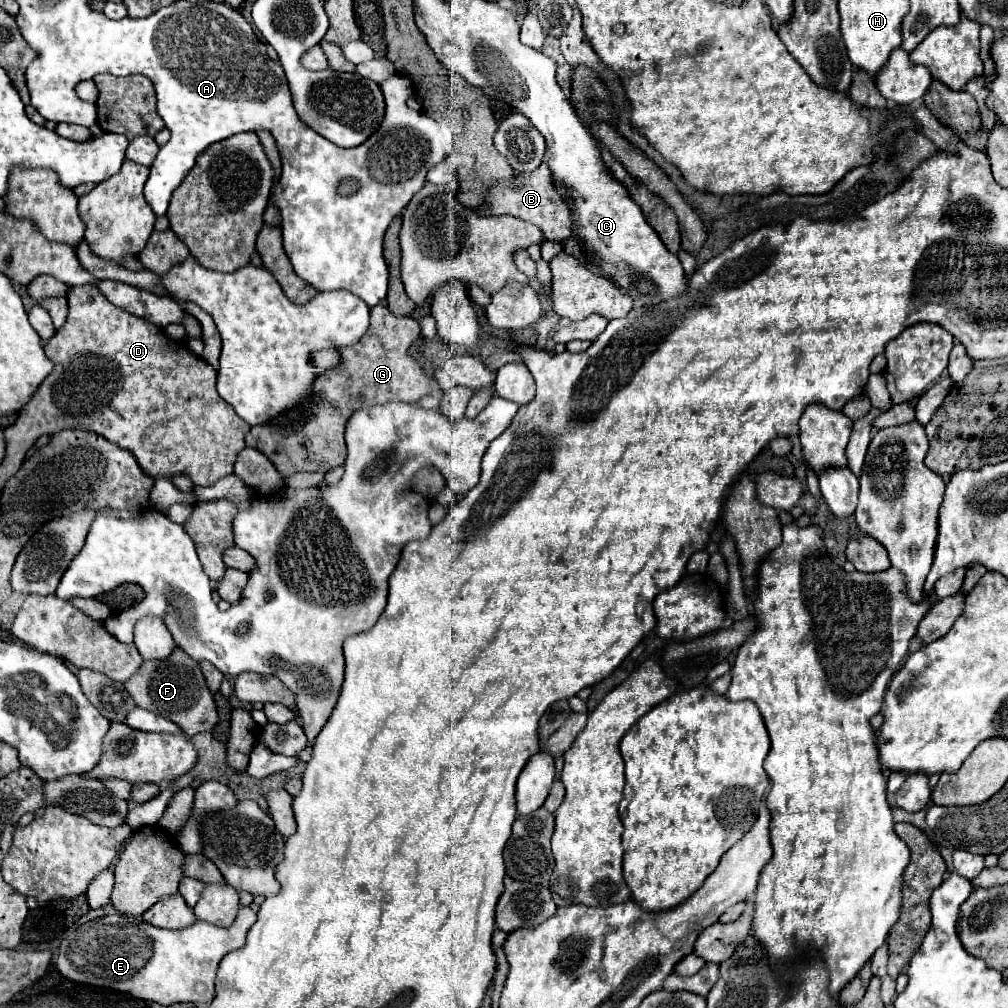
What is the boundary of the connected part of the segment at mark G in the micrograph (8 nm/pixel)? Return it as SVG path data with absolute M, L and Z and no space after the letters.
M384 304L370 308L370 328L354 346L340 348L342 362L336 370L316 378L316 398L292 412L284 412L264 426L250 428L246 446L260 450L270 458L282 478L296 472L328 472L346 460L344 426L352 412L364 406L384 404L388 400L416 402L422 396L440 390L422 368L408 356L410 344L420 336L420 324L414 318L396 318Z

